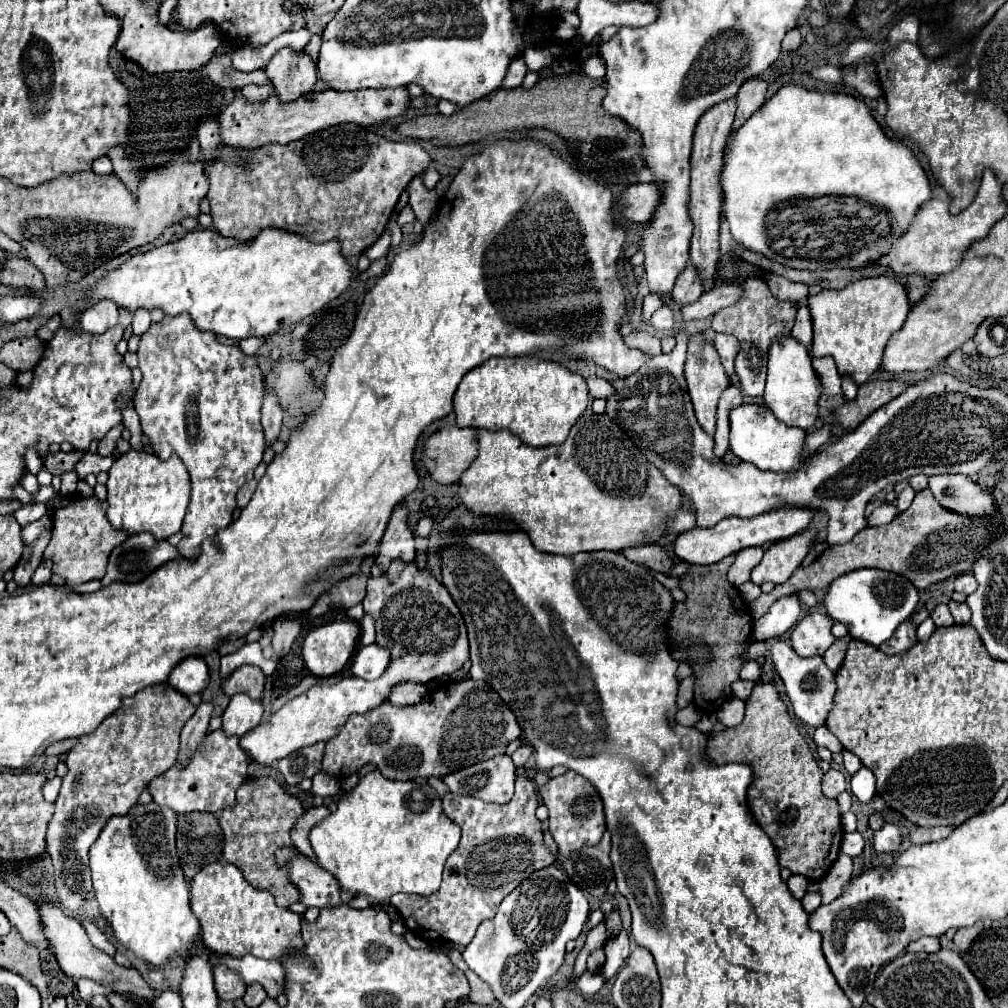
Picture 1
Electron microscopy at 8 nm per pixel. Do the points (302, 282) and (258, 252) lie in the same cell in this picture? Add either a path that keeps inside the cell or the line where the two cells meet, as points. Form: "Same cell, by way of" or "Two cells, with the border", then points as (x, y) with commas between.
Same cell, by way of (279, 275)

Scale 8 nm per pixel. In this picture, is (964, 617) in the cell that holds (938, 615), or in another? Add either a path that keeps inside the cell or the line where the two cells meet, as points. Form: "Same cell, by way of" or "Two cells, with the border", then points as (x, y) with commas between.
Two cells, with the border (946, 602), (948, 604), (948, 607), (950, 608), (950, 613), (954, 618), (955, 624)

